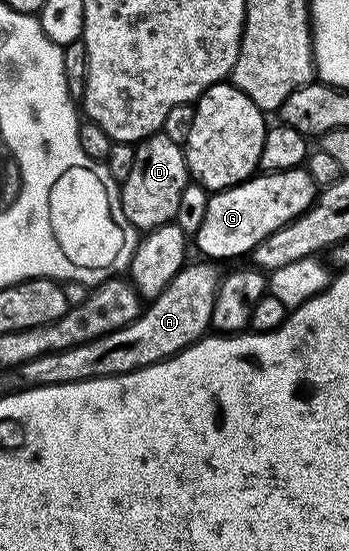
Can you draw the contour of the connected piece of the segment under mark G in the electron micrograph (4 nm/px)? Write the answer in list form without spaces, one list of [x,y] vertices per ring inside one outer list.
[[[305,167],[255,174],[235,188],[213,193],[207,202],[207,213],[196,235],[203,257],[211,261],[230,260],[233,256],[245,257],[268,234],[280,230],[296,217],[303,216],[316,199],[316,185]]]

